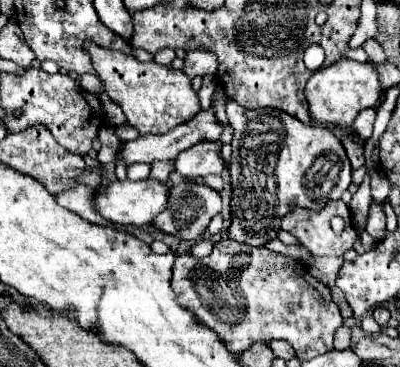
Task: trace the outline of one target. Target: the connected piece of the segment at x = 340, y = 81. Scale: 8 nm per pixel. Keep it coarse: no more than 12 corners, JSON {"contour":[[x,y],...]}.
{"contour":[[340,58],[306,84],[310,116],[352,124],[382,92],[372,62]]}

